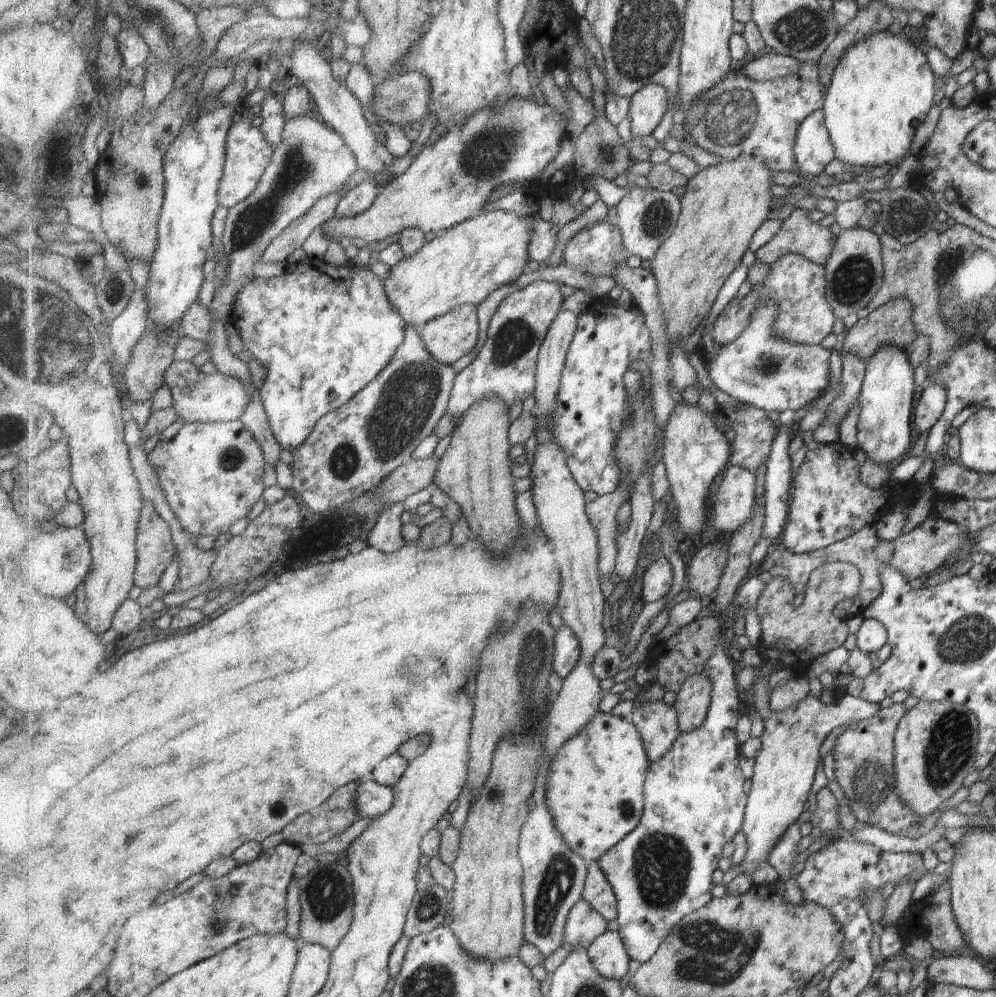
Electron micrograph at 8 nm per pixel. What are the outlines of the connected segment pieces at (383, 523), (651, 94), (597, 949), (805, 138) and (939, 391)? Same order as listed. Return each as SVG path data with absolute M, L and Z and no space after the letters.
M403 503L391 505L385 512L382 512L377 524L372 528L367 544L389 556L399 554L407 544L403 541L403 534L401 534L405 517L406 511Z
M647 85L630 99L631 133L634 136L653 134L669 108L667 89L661 85Z
M619 931L604 932L587 946L587 950L591 962L603 976L617 980L627 976L632 958Z
M821 110L810 114L802 122L798 130L794 153L801 176L807 178L822 172L825 165L835 158Z
M939 383L923 385L913 408L913 424L918 434L925 434L938 421L946 401L944 386Z

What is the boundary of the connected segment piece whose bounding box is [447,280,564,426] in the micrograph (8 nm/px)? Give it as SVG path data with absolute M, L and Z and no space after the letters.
M538 280L512 292L501 302L491 319L483 348L471 363L457 373L455 390L447 407L454 426L472 404L489 395L499 395L508 407L534 396L538 356L550 326L563 310L563 300L558 282Z

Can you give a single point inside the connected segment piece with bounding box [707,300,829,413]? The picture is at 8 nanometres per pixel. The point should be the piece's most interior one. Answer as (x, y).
(760, 369)

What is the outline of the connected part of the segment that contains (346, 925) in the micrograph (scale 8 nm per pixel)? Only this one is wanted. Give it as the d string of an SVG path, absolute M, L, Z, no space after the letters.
M338 861L319 863L299 879L302 919L300 931L303 942L315 943L333 952L347 936L354 921L355 893L352 874Z

